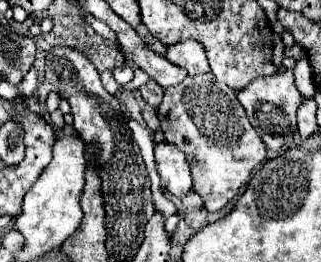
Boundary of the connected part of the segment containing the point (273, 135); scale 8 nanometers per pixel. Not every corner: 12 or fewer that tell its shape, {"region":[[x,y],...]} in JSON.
{"region":[[291,69],[237,89],[267,149],[297,131],[301,93]]}

